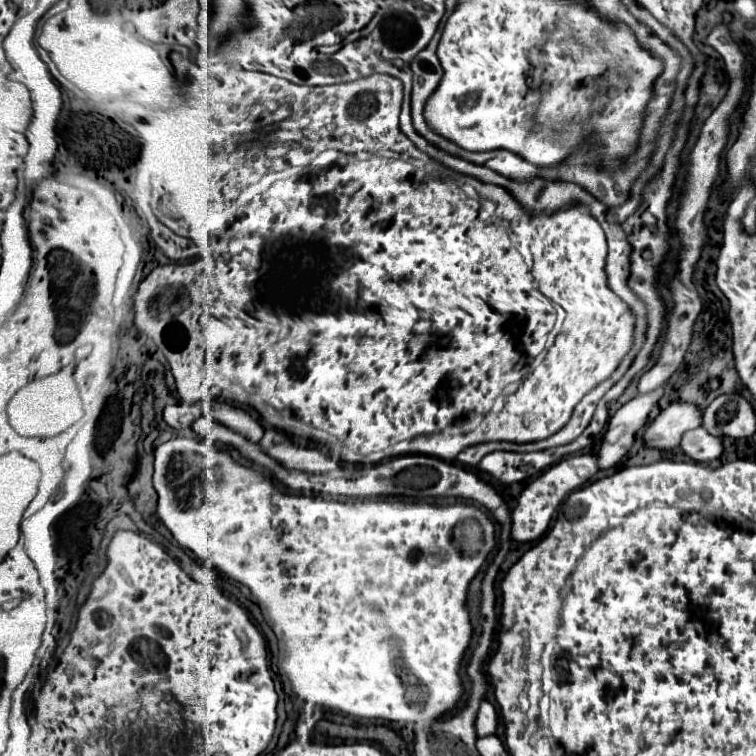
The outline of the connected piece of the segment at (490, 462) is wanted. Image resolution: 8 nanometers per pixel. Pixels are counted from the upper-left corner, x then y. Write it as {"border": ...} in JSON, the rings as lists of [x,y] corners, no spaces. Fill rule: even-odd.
{"border":[[[550,449],[536,453],[518,453],[518,455],[496,451],[482,457],[482,461],[478,463],[480,471],[488,473],[494,481],[502,485],[526,481],[534,475],[540,475],[546,467],[550,467]]]}

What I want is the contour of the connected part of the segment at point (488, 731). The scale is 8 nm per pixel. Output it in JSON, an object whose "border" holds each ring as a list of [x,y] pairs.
{"border":[[[482,701],[480,707],[478,707],[478,713],[476,713],[476,721],[474,721],[478,737],[494,735],[496,733],[496,725],[498,725],[496,709],[488,701]]]}

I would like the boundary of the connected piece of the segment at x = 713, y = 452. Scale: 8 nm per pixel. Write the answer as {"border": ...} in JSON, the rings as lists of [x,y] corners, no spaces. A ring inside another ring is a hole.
{"border":[[[702,427],[690,429],[680,439],[680,449],[684,455],[688,455],[692,461],[712,461],[720,457],[722,453],[722,441],[716,437],[710,437]]]}

